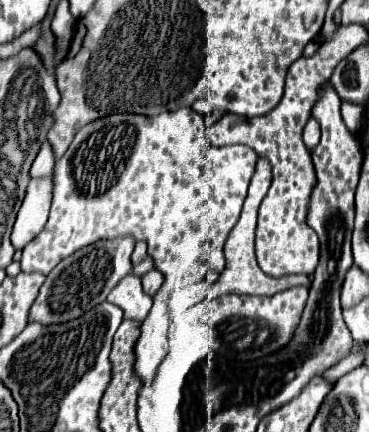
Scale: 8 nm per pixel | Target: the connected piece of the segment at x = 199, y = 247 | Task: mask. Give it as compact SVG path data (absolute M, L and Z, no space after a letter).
M190 107L160 113L154 117L116 113L96 119L76 133L64 157L56 161L50 217L38 237L34 237L24 247L20 261L22 271L42 271L44 275L48 275L64 257L100 239L132 237L134 241L146 241L156 269L166 275L162 289L154 295L154 305L150 309L150 315L142 323L142 333L136 343L136 375L142 379L142 383L148 383L150 379L154 379L158 365L164 359L162 345L168 333L168 293L176 287L204 279L208 271L222 271L222 247L242 213L246 191L256 171L256 161L258 155L256 151L250 151L250 147L214 147L206 137L204 117Z

